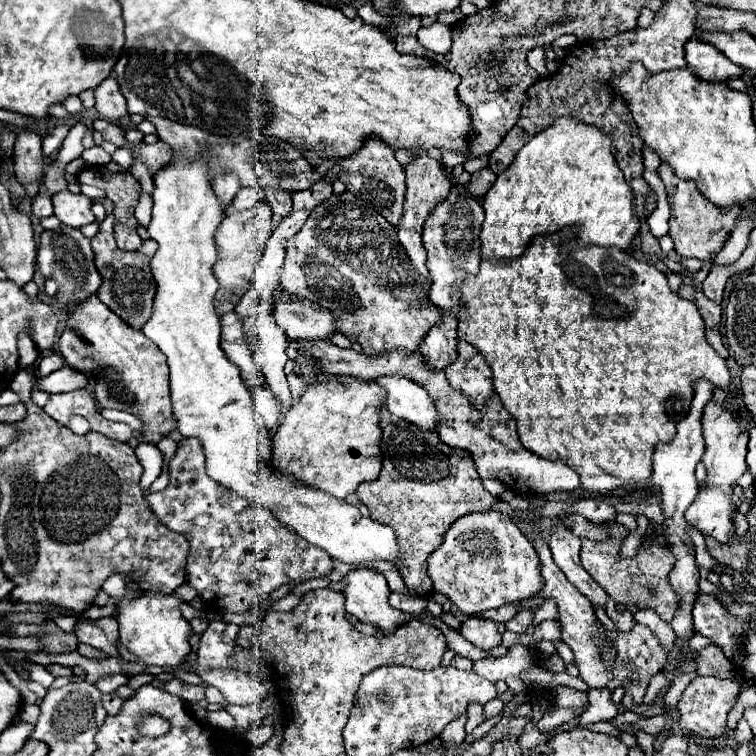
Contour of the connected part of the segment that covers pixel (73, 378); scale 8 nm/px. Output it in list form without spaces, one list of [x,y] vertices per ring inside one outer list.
[[[68,366],[48,374],[48,376],[38,376],[36,384],[38,390],[44,390],[48,394],[62,394],[62,392],[70,392],[70,390],[78,390],[86,386],[86,376],[78,370],[72,370]]]

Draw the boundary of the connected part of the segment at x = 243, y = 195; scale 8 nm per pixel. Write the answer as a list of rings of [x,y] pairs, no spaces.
[[[240,188],[240,192],[232,200],[234,210],[248,210],[254,204],[264,200],[264,190],[262,188]]]

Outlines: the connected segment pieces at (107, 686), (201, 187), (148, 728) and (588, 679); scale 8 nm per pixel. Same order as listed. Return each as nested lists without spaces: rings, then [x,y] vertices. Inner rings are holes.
[[[114,674],[114,676],[106,676],[106,678],[100,678],[96,682],[96,688],[100,692],[116,692],[122,684],[128,684],[128,676],[124,674]]]
[[[172,150],[172,160],[154,174],[152,222],[148,226],[148,234],[150,234],[150,238],[154,238],[158,242],[158,252],[154,254],[154,258],[150,262],[158,290],[154,296],[152,318],[146,322],[142,332],[168,358],[170,392],[172,392],[172,408],[174,408],[172,416],[174,416],[176,430],[184,436],[194,436],[202,442],[202,448],[206,454],[206,472],[212,480],[218,480],[220,484],[224,484],[238,496],[244,496],[252,502],[262,504],[268,510],[272,510],[284,526],[288,526],[288,528],[292,526],[298,536],[302,536],[310,544],[326,550],[332,558],[346,562],[346,564],[354,564],[354,566],[386,560],[394,568],[398,568],[396,562],[402,562],[402,556],[398,550],[396,534],[390,526],[378,524],[378,522],[362,516],[358,512],[358,508],[348,504],[346,500],[336,500],[334,496],[330,496],[326,492],[300,486],[292,478],[272,472],[272,468],[268,466],[270,452],[272,452],[272,440],[268,436],[264,420],[260,414],[256,414],[252,392],[240,378],[238,368],[226,358],[224,350],[220,348],[220,316],[218,316],[216,304],[214,304],[218,280],[212,272],[212,266],[218,256],[214,232],[218,230],[218,224],[222,222],[222,218],[224,218],[224,208],[210,184],[208,156],[188,160],[182,152]]]
[[[144,716],[144,720],[140,722],[140,732],[148,738],[158,738],[164,732],[168,732],[168,728],[170,724],[160,716]]]
[[[534,528],[526,530],[526,536],[534,542],[534,550],[538,552],[540,558],[540,574],[544,578],[544,588],[536,594],[542,600],[554,600],[558,606],[558,622],[562,630],[562,640],[574,650],[574,658],[580,670],[580,678],[590,686],[590,688],[606,688],[606,684],[612,680],[612,670],[610,666],[602,660],[602,634],[598,632],[598,618],[594,614],[594,608],[586,596],[582,596],[564,576],[564,572],[554,564],[550,556],[550,548],[546,540],[540,536],[540,532],[534,532]]]

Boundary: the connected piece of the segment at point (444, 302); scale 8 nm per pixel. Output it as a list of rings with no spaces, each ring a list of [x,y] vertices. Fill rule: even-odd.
[[[452,184],[450,194],[442,204],[436,204],[424,222],[422,242],[428,252],[428,270],[432,276],[430,302],[438,308],[460,310],[458,286],[464,278],[478,274],[480,266],[480,228],[484,222],[484,208],[478,198],[474,198],[464,186]]]

